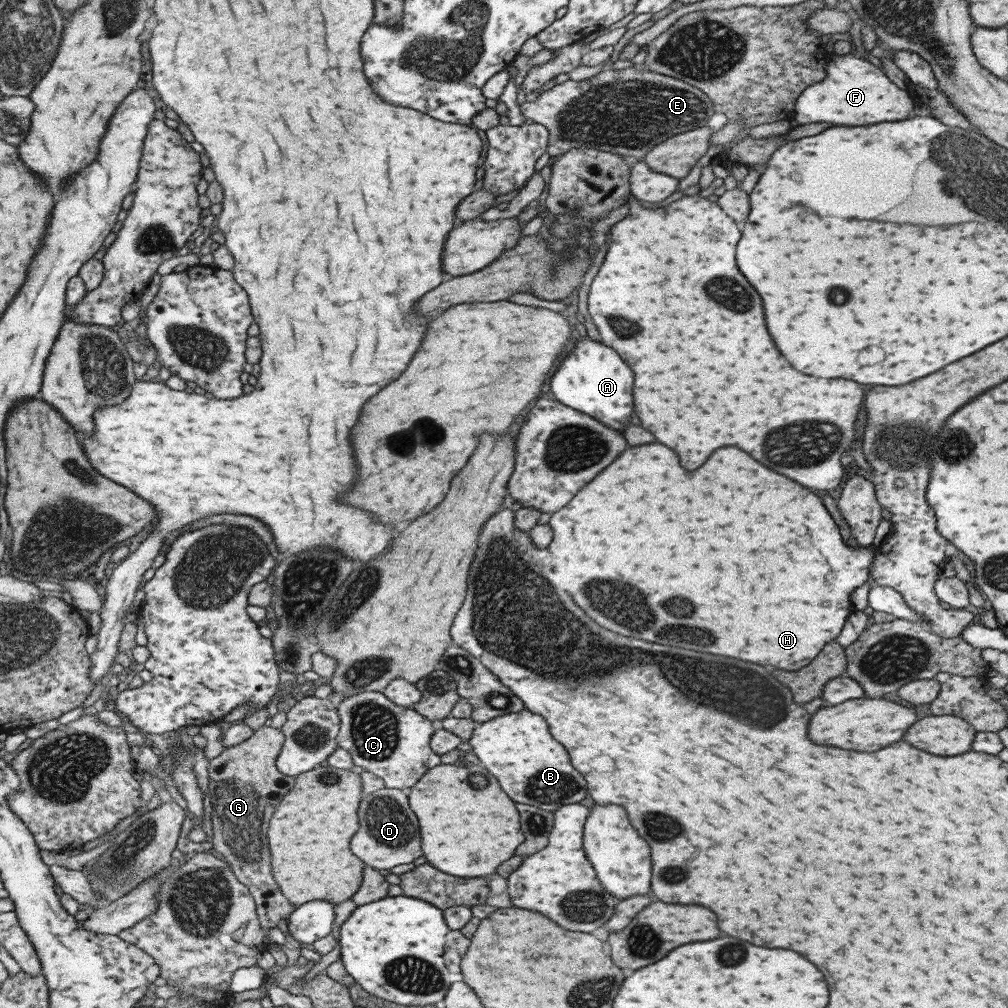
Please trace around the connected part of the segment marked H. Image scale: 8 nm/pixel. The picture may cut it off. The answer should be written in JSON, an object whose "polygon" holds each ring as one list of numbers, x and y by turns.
{"polygon":[[643,444,643,446,627,448,605,470,601,470,587,486,583,486,583,490,579,490,571,498,571,502,563,506,563,510,553,512,547,524,553,534,547,546,547,554,549,554,551,568,561,570,561,574,555,574,559,586,601,628,607,628,621,636,639,638,645,642,655,642,655,644,665,644,665,646,675,646,675,648,685,648,695,652,721,654,721,656,745,660,751,664,761,664,761,666,769,664,781,670,799,670,801,666,809,664,817,656,817,652,823,648,823,644,831,642,839,634,843,620,851,612,849,596,853,588,866,582,869,576,868,568,872,566,874,555,873,545,847,548,847,544,841,540,837,532,835,522,829,518,821,500,811,490,791,482,781,474,775,474,773,470,767,470,765,466,759,466,759,462,755,462,745,452,731,446,711,452,711,456,703,462,703,466,699,466,693,472,685,472,677,464,675,452,661,444]]}

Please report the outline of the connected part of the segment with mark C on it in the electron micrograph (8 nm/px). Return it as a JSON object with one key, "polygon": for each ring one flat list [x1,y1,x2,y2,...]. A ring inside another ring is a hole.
{"polygon":[[363,691,359,694,342,698,334,705,339,716,339,731,337,731,337,746,346,750,351,757,352,766,361,766,365,772,378,776,383,786,390,789,411,788,417,779,430,768,437,766,439,754,435,754,429,746,429,741,436,724,417,714,412,708,393,704,382,692]]}

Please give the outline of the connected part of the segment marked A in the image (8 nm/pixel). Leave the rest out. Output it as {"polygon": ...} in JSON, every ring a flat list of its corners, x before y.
{"polygon":[[581,337,573,342,573,348,557,364,555,372,549,378,549,390,553,398,559,400,561,404,599,422,605,422,605,426,621,432,633,412,631,382,633,382,631,370,621,362,621,358,611,348,589,337]]}

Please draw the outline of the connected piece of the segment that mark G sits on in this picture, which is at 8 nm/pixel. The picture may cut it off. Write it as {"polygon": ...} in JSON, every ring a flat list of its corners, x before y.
{"polygon":[[264,723,247,740,224,748,207,764,210,805,206,817,211,824,211,851,220,854,219,858,229,865,235,878,248,888,263,930,276,927,277,921,281,918,286,920,296,907,281,894,273,880,265,840,265,830,273,808,294,785,294,777,281,774,275,766,283,739,281,731]]}

